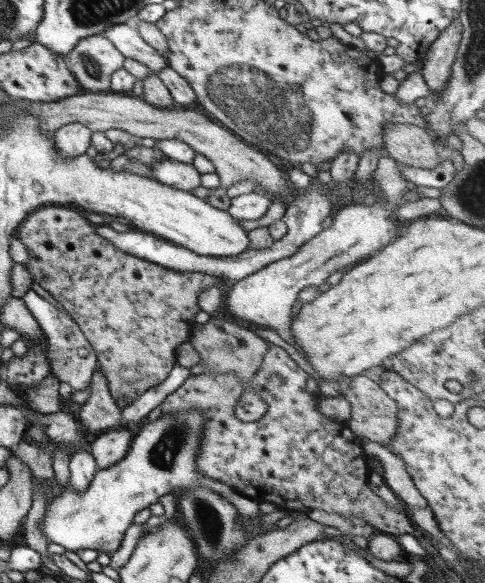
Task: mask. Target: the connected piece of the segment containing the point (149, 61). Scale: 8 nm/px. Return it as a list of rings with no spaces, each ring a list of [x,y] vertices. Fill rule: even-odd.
[[[127,22],[112,25],[101,34],[112,41],[126,58],[144,63],[157,75],[163,68],[169,66],[168,60],[140,36],[137,28],[131,28]]]

